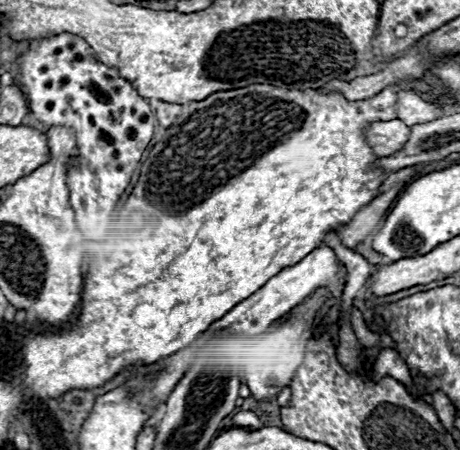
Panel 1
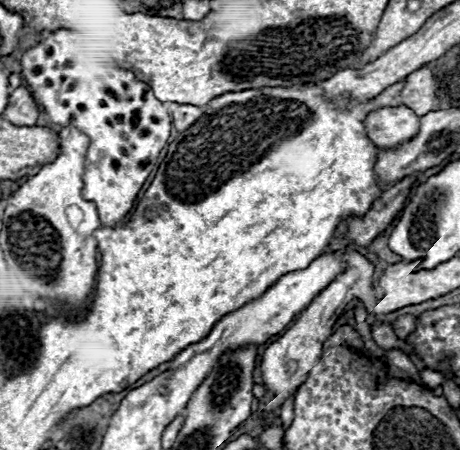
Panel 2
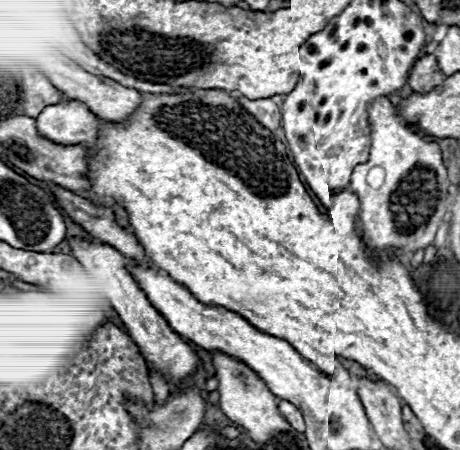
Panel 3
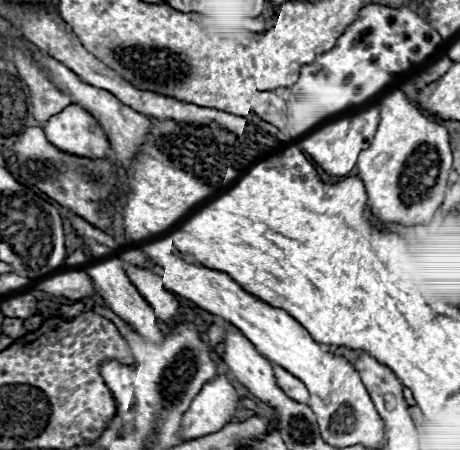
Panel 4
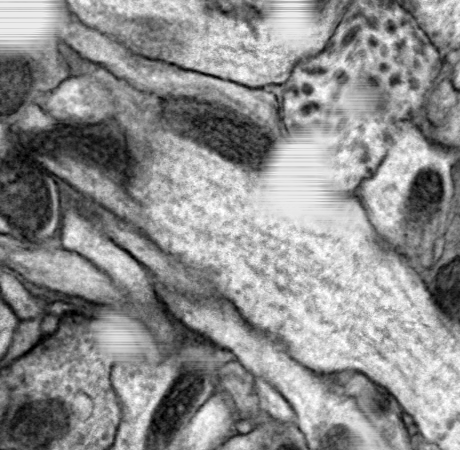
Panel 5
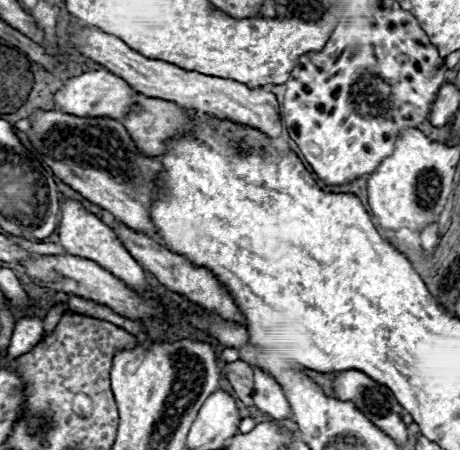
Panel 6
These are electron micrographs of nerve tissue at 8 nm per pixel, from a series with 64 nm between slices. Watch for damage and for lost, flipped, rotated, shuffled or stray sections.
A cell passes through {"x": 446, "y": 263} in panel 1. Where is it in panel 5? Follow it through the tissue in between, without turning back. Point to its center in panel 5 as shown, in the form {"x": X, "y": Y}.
{"x": 62, "y": 271}

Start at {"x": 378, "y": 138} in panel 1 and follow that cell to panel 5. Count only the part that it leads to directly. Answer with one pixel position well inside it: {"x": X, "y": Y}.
{"x": 82, "y": 99}

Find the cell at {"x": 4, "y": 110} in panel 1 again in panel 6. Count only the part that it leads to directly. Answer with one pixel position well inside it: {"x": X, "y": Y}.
{"x": 448, "y": 100}

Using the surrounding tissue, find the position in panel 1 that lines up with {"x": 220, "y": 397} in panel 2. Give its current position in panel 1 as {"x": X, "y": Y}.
{"x": 202, "y": 396}

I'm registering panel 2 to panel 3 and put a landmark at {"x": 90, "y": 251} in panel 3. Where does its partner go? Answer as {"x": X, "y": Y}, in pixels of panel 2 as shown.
{"x": 366, "y": 259}

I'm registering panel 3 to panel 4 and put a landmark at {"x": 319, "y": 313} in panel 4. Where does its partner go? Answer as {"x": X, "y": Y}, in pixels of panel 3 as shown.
{"x": 321, "y": 346}

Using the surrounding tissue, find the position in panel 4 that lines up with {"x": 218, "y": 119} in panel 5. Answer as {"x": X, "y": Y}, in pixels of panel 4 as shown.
{"x": 218, "y": 154}

